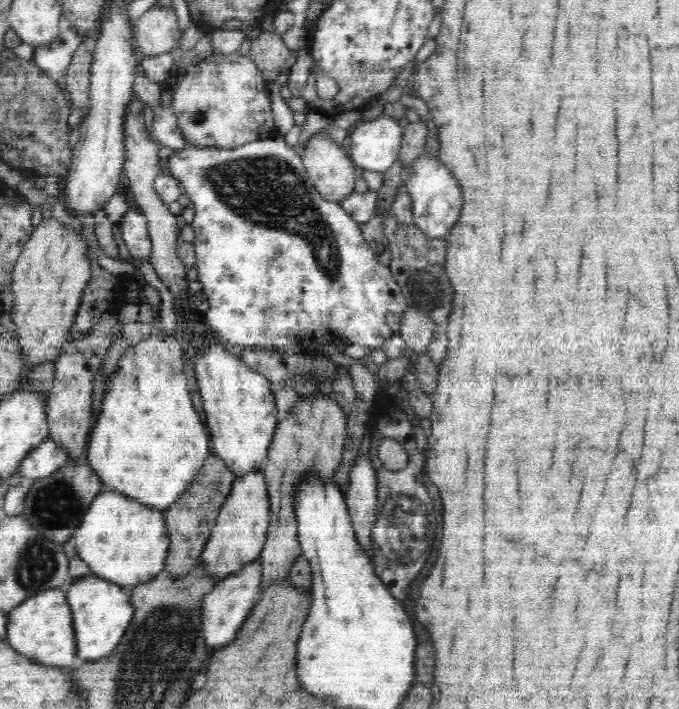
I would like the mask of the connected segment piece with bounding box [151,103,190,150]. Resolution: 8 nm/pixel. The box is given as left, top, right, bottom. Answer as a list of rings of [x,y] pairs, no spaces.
[[[161,103],[154,109],[151,130],[151,135],[163,149],[180,150],[181,147],[190,145],[181,136],[180,129],[177,128],[177,118],[172,108],[166,108]]]

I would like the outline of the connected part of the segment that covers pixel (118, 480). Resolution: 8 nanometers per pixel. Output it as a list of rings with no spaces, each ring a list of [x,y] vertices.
[[[154,327],[146,340],[140,342],[140,344],[135,344],[134,347],[128,348],[124,352],[124,356],[118,359],[117,369],[112,374],[109,374],[107,378],[105,395],[102,401],[102,411],[95,420],[95,426],[91,428],[86,452],[89,466],[99,475],[99,479],[104,486],[102,492],[104,490],[118,491],[128,498],[144,503],[147,507],[163,511],[171,504],[174,504],[189,488],[190,484],[195,481],[196,474],[200,471],[201,466],[204,466],[204,461],[212,454],[212,450],[210,449],[211,441],[208,438],[209,433],[207,432],[206,425],[202,423],[198,416],[198,411],[195,409],[190,389],[187,385],[183,358],[181,343],[172,334],[168,333],[168,330],[164,329],[164,327]]]

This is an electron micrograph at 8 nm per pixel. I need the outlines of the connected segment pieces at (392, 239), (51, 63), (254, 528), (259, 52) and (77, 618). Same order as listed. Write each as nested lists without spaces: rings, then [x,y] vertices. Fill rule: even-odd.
[[[393,213],[388,215],[386,220],[383,220],[383,232],[388,238],[391,249],[391,261],[388,267],[395,282],[403,291],[407,308],[432,315],[437,326],[445,327],[453,304],[452,284],[449,282],[445,269],[449,246],[447,239],[425,237],[425,234],[417,229],[414,223],[408,226],[401,225]]]
[[[70,27],[47,45],[34,47],[34,56],[31,61],[41,68],[48,78],[57,81],[65,76],[72,54],[82,44],[81,38],[82,35],[74,27]]]
[[[263,471],[236,477],[231,493],[218,511],[216,522],[201,551],[199,566],[215,582],[224,580],[242,570],[244,565],[261,554],[267,539],[270,505]]]
[[[265,31],[251,42],[247,55],[256,63],[262,77],[275,78],[288,62],[290,52],[281,35]]]
[[[91,573],[78,577],[64,590],[72,611],[76,655],[84,660],[98,660],[102,656],[108,656],[120,644],[120,638],[124,638],[124,630],[128,630],[134,616],[130,589]]]

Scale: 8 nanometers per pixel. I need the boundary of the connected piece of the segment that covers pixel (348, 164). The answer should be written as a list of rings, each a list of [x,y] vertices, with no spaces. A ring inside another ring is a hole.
[[[316,133],[304,144],[303,160],[306,172],[325,201],[341,202],[355,191],[358,181],[358,170],[352,165],[352,159],[348,157],[348,151],[340,144],[328,137],[326,133]]]

